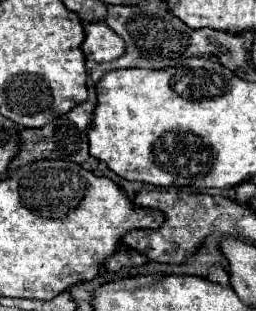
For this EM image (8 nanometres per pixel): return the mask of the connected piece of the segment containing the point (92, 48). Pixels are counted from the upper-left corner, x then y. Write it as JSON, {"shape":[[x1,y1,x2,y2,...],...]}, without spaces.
{"shape":[[87,23,83,53,87,59,93,59,95,63,109,63,125,53,125,41,105,23]]}

